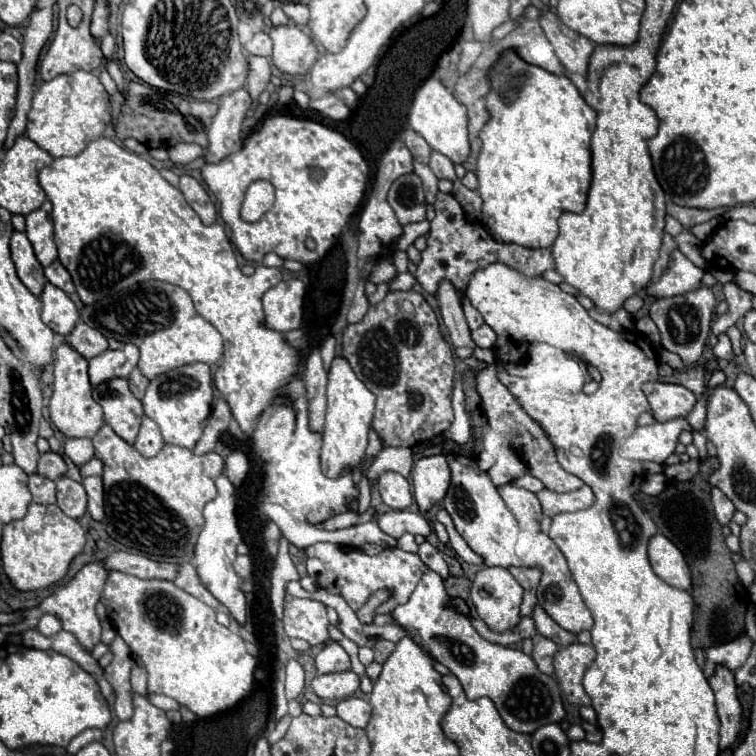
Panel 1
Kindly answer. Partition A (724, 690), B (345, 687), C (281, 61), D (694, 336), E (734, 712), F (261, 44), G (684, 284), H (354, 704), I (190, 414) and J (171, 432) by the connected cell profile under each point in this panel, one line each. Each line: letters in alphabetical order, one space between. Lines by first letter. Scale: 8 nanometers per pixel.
A E
B
C
D
F
G
H
I J

